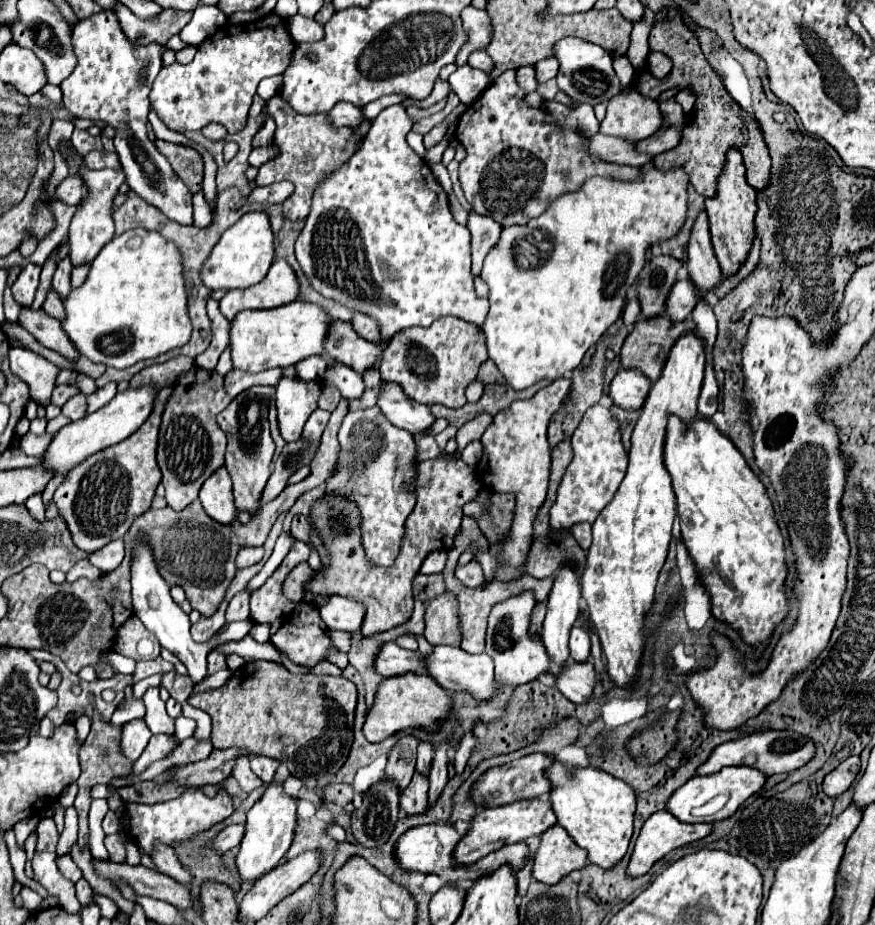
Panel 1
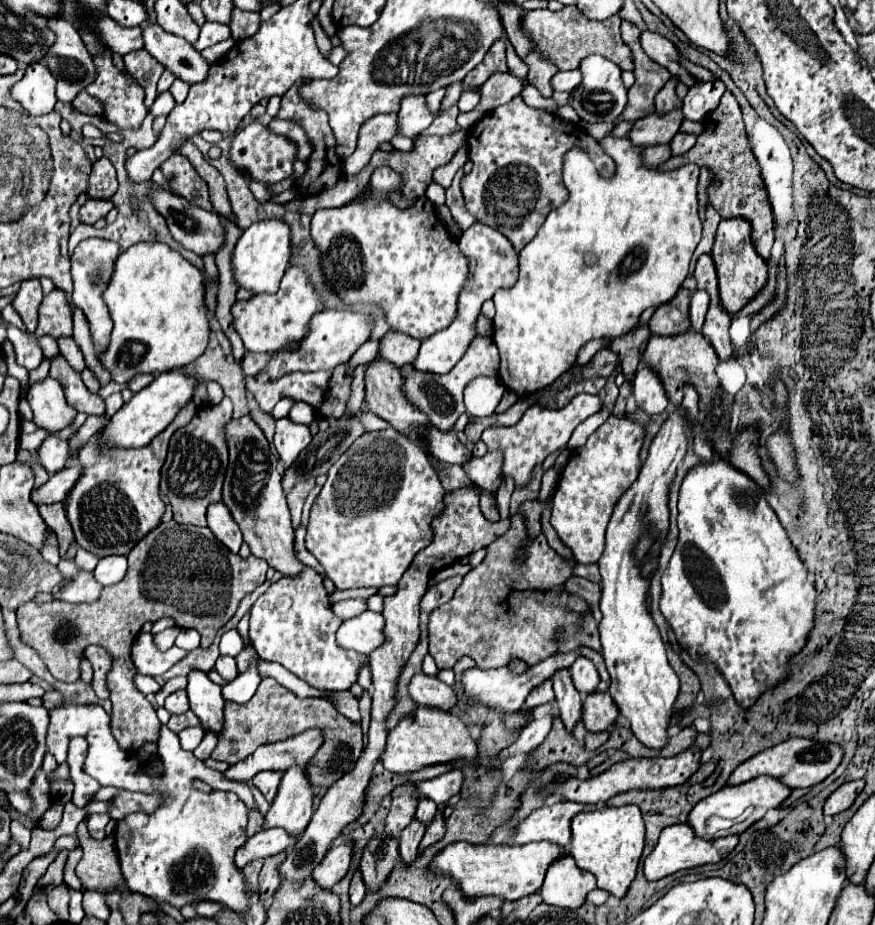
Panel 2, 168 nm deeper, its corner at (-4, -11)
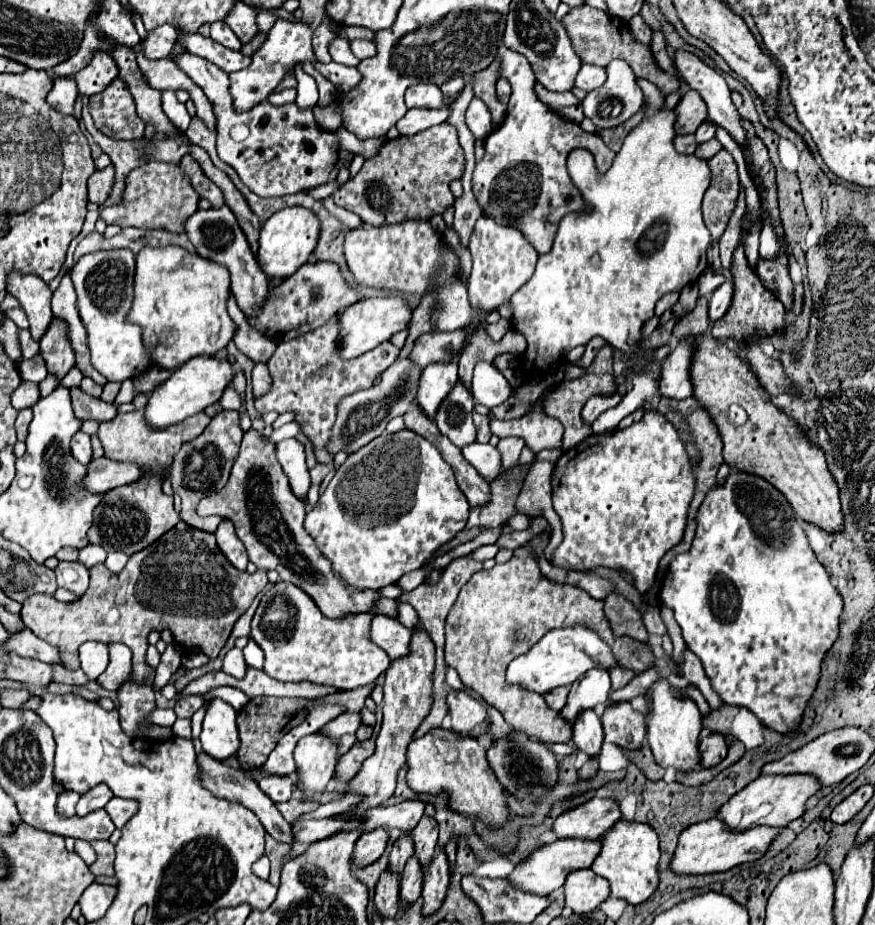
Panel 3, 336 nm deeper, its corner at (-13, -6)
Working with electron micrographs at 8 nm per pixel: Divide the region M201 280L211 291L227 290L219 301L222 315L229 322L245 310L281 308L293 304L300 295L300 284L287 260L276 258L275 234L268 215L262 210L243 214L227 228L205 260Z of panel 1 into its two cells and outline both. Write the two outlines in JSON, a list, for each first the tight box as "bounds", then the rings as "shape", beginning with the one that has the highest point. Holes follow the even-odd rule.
[{"bounds":[201,210,275,291],"shape":[[[262,210],[250,211],[220,236],[203,264],[201,280],[211,291],[252,287],[264,280],[274,260],[275,234],[268,215]]]},{"bounds":[219,258,300,322],"shape":[[[276,258],[264,280],[248,288],[227,290],[219,301],[222,315],[229,322],[245,310],[281,308],[293,304],[300,295],[300,284],[287,260]]]}]

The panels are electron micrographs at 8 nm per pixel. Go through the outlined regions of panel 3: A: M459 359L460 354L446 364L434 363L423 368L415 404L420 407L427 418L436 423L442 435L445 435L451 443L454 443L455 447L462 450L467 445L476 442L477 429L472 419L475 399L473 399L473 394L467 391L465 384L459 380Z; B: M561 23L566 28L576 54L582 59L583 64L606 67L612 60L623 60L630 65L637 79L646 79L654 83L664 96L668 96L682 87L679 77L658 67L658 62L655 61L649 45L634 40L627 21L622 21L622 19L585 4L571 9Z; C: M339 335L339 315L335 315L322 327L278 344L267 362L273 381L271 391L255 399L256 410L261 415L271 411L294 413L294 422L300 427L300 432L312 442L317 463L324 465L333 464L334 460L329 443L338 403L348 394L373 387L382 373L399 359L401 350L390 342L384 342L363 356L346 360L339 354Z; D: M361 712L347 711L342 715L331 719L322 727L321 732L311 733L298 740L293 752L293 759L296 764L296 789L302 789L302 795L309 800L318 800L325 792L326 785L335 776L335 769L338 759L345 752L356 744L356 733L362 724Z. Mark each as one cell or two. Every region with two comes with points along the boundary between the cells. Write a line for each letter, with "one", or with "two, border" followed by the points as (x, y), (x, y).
A: two, border (459, 380), (441, 401), (433, 419)
B: one
C: one
D: two, border (320, 732), (336, 740), (337, 752), (340, 755)

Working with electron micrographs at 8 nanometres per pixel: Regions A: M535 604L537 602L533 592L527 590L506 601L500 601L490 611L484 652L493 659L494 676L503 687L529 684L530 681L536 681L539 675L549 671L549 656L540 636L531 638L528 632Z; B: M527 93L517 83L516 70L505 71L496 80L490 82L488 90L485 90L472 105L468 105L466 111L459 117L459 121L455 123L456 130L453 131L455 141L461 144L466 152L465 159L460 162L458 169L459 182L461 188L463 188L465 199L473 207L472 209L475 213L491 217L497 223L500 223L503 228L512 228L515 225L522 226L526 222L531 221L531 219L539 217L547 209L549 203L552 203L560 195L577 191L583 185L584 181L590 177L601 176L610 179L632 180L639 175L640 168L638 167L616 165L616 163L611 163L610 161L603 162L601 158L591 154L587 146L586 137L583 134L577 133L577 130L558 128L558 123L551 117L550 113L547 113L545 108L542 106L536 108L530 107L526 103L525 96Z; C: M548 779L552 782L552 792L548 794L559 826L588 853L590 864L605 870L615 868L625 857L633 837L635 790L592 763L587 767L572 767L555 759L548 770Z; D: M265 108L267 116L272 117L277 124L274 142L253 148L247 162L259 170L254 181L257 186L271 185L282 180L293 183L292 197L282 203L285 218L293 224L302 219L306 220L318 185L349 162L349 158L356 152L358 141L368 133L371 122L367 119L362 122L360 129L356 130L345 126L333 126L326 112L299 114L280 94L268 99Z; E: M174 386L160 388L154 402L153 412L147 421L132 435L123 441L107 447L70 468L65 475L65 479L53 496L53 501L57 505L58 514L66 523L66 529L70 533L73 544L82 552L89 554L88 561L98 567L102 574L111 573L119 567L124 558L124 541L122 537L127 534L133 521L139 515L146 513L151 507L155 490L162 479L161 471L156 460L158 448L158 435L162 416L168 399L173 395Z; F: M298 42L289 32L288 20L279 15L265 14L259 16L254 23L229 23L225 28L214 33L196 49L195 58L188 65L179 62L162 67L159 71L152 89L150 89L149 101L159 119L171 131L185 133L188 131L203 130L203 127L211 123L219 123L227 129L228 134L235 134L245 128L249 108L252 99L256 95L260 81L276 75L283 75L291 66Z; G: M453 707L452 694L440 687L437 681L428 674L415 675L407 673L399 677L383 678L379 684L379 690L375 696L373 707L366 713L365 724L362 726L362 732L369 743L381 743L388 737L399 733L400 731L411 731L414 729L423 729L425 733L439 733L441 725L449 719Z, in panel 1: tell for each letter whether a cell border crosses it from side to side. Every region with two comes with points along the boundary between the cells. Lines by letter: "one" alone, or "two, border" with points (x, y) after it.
A: one
B: one
C: one
D: two, border (274, 142), (279, 149), (279, 153), (266, 161), (258, 169)
E: two, border (121, 539), (115, 538), (89, 554)
F: one
G: one

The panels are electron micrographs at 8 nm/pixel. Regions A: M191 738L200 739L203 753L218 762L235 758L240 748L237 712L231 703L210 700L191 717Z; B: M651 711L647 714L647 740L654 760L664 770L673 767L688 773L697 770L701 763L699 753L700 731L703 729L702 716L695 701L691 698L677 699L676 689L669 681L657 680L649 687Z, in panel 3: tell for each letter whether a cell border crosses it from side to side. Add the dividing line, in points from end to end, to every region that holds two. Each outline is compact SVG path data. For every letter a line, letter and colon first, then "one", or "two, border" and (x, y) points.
A: two, border (207, 705), (201, 722), (199, 737)
B: one

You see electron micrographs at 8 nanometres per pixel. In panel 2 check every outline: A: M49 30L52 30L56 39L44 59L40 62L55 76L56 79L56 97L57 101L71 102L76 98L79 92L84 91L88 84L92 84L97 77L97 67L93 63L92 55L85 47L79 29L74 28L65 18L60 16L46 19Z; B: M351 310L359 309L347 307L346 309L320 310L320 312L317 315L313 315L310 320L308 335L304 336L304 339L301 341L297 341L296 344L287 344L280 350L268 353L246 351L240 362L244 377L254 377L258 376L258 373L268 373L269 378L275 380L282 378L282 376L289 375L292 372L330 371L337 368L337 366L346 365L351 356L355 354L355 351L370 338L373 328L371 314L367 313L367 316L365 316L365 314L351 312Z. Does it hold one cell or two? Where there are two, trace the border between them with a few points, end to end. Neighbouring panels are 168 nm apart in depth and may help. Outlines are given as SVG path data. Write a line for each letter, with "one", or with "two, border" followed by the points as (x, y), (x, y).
A: one
B: one

